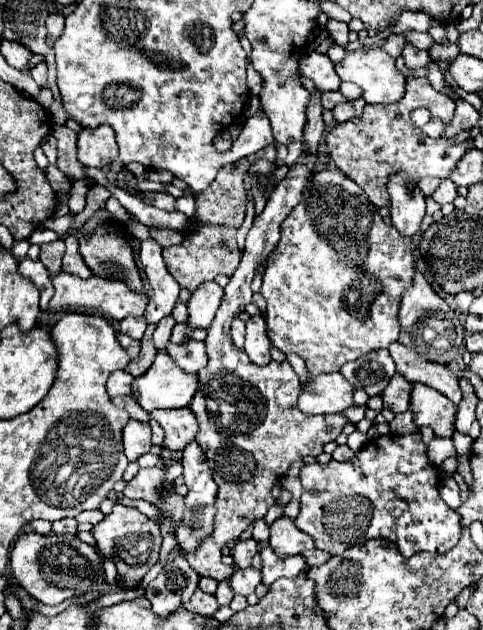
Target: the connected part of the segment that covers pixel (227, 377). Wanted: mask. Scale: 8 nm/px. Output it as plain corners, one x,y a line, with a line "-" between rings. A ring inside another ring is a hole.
301,76
301,84
311,94
315,94
315,102
307,108
309,124
303,136
309,152
303,154
303,164
291,168
289,174
279,182
279,186
275,186
271,198
265,204
263,214
255,218
253,228
247,234
241,264
231,276
229,284
225,286
225,298
209,328
205,340
209,362
203,370
199,370
199,390
191,402
191,410
199,422
199,434
195,440
203,448
207,464
219,486
219,494
215,504
215,530
211,538
207,538
207,542
203,542
203,546
199,546
197,552
185,553
184,557
197,574
211,576
215,580
223,580
233,574
233,568
221,562
221,548
227,542
239,538
241,532
255,518
267,514
269,506
275,504
275,498
271,496
271,488
275,486
275,482
283,478
283,474
293,462
305,456
319,456
323,452
323,446
327,442
333,442
343,432
343,426
349,422
341,412
327,416
305,416
297,408
301,382
299,376
293,372
291,364
269,362
267,366
259,368
249,360
245,350
235,348
229,334
231,322
251,302
253,292
249,284
257,268
263,264
263,260
267,260
267,250
271,250
271,246
277,246
281,238
279,226
285,220
285,216
289,216
289,212
299,204
305,182
309,180
311,170
317,162
317,144
325,132
325,124
321,118
321,92
305,76

